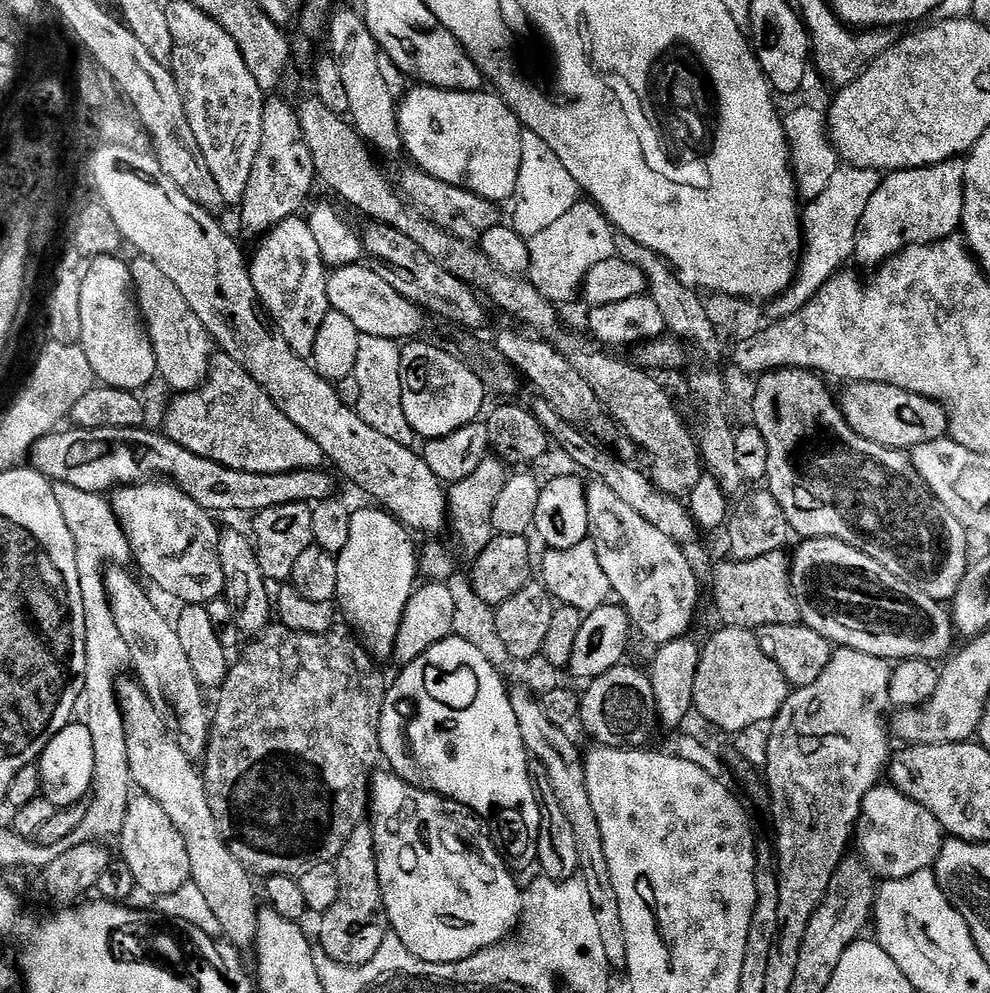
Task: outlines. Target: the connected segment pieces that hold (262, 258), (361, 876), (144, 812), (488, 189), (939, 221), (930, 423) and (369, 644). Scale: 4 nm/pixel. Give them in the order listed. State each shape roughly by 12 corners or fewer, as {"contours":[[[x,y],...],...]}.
{"contours":[[[308,222],[260,241],[254,290],[290,350],[311,357],[330,311]],[[371,823],[334,863],[323,955],[360,966],[390,935]],[[154,798],[128,806],[119,859],[141,893],[191,881],[186,842]],[[412,87],[411,163],[511,201],[525,129],[492,90]],[[960,158],[887,173],[866,205],[855,263],[872,270],[955,237]],[[878,382],[848,384],[846,422],[878,446],[948,436],[944,407]],[[356,508],[335,603],[377,662],[418,584],[413,533]]]}

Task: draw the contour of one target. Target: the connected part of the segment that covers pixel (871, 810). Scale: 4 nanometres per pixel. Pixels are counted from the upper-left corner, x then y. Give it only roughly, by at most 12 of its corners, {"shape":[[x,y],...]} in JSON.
{"shape":[[888,782],[866,794],[854,833],[881,881],[932,868],[946,833]]}

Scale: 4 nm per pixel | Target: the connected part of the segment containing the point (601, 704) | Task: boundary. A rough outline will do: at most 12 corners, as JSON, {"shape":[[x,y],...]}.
{"shape":[[625,662],[592,681],[579,723],[604,746],[643,749],[654,686]]}

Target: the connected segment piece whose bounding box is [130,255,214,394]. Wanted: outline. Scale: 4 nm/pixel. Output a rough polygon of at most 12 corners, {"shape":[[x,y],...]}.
{"shape":[[137,255],[136,303],[159,379],[173,393],[208,379],[212,335],[182,290]]}

